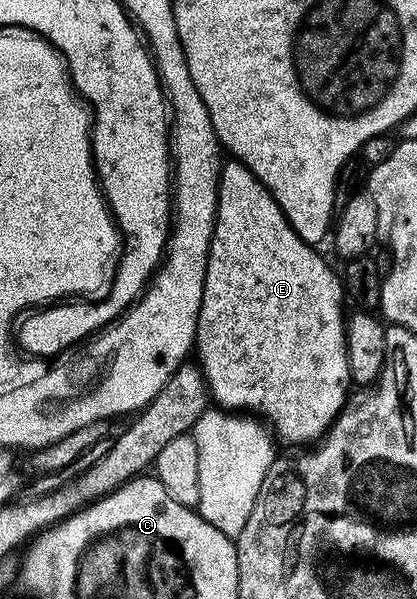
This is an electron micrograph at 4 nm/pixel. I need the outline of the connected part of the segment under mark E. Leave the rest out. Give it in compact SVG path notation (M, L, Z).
M227 159L222 162L219 171L219 194L217 195L216 221L213 227L212 243L208 253L208 267L205 271L203 302L200 305L199 322L196 324L194 352L199 352L197 365L202 370L203 377L209 386L209 393L215 397L220 406L227 411L246 411L258 415L264 422L271 421L270 428L274 436L291 445L303 445L306 441L314 442L322 438L331 422L342 409L345 400L343 380L350 378L349 363L347 362L346 335L344 333L345 290L340 274L331 270L331 265L319 254L320 250L313 245L306 245L299 238L297 231L287 221L287 216L273 199L273 195L259 182L257 175L249 171L240 161Z

